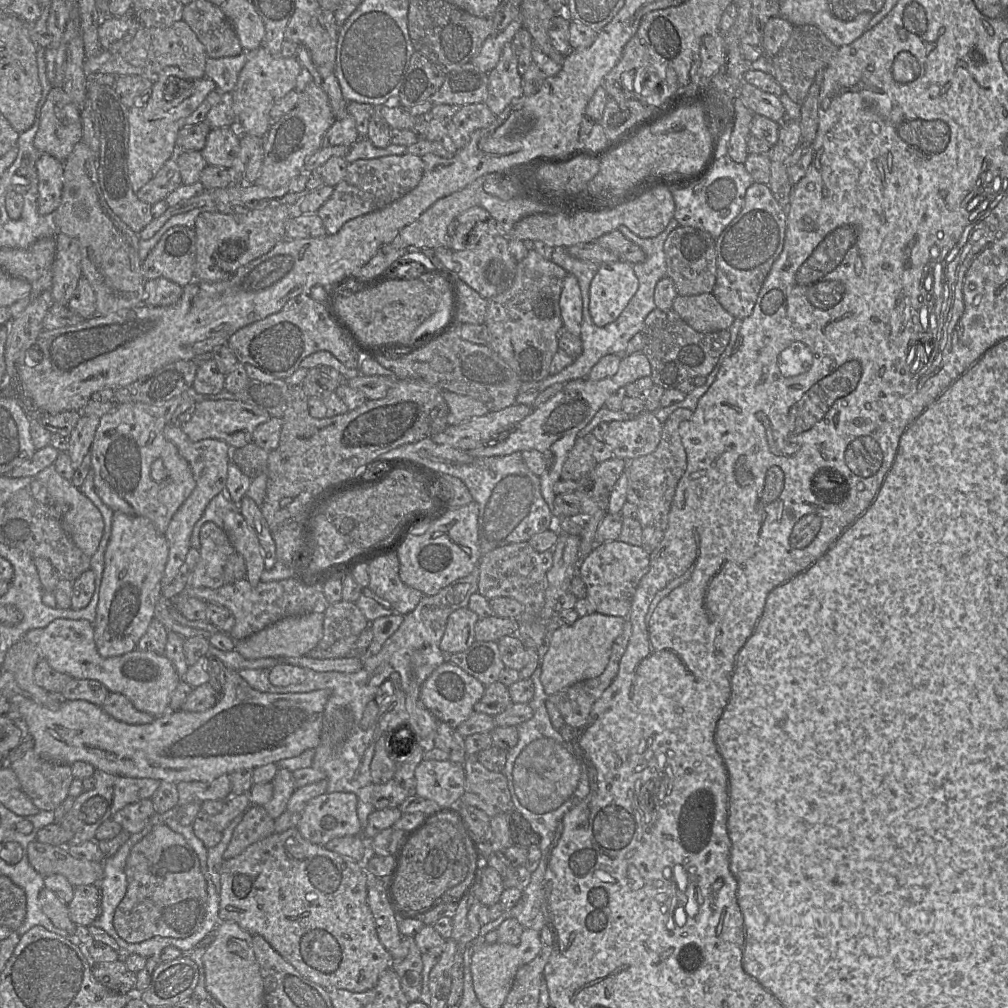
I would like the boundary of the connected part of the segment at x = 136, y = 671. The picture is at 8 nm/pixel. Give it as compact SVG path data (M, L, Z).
M57 618L44 628L29 630L23 639L38 648L52 669L74 679L99 681L109 692L124 695L137 710L155 718L169 710L171 696L182 679L164 654L135 649L121 656L102 657L94 641L94 626L84 619Z

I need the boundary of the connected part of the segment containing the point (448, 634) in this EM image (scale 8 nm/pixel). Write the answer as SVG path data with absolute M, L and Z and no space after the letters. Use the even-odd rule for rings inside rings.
M468 607L452 612L447 620L446 630L440 642L445 654L455 654L467 650L475 640L475 625L479 616Z

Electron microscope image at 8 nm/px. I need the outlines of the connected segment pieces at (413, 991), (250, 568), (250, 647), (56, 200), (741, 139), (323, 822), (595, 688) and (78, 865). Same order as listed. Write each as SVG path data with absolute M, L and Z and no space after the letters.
M404 936L407 943L408 954L402 960L393 960L391 968L400 979L401 988L409 1002L420 1000L422 991L421 952L414 942L413 936Z
M239 511L224 512L222 520L232 546L244 558L246 579L252 586L257 586L260 583L261 574L265 570L265 564L256 533L249 527Z
M309 613L283 618L246 639L236 641L235 651L249 660L306 656L323 637L324 616L324 613Z
M41 154L36 162L38 175L38 213L44 217L51 217L61 203L64 162L48 155Z
M740 97L736 98L732 104L734 105L736 111L736 122L734 128L732 129L732 133L728 143L728 156L730 156L730 158L735 162L744 164L749 154L747 148L747 141L751 135L750 127L751 127L752 118L753 115L758 115L758 114L753 114L751 110L745 106L745 104L743 103Z
M324 793L311 799L301 813L297 829L309 842L324 846L334 838L361 835L354 793Z
M626 619L621 634L613 642L608 665L602 674L548 696L548 700L559 709L565 724L574 728L581 728L586 724L594 703L616 677L631 634L632 625Z
M35 839L28 844L27 855L40 875L63 875L73 887L97 885L103 877L103 862L74 858L65 846L53 846Z

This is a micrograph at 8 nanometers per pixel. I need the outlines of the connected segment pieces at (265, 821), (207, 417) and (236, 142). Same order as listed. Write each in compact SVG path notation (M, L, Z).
M250 804L233 832L223 859L228 860L238 856L248 846L275 833L274 824L275 820L263 806Z
M208 400L196 402L191 419L181 425L181 430L192 442L204 439L224 441L232 449L242 448L252 442L252 434L256 427L270 419L263 409L251 406L240 400Z
M236 127L212 129L201 151L207 165L230 170L240 151L240 139Z

